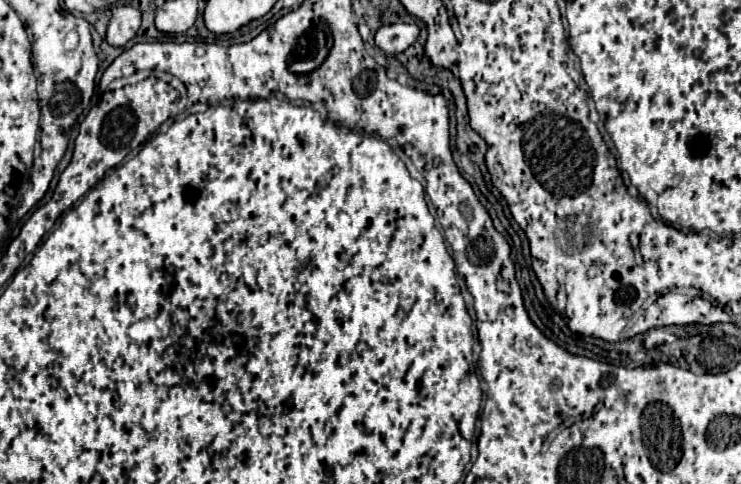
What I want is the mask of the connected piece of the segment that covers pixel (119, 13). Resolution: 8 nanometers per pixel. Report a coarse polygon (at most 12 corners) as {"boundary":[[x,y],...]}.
{"boundary":[[119,6],[107,26],[107,42],[125,46],[141,26],[141,12]]}

